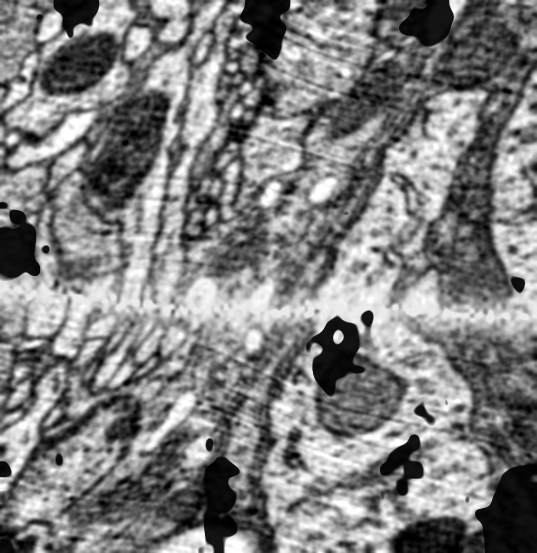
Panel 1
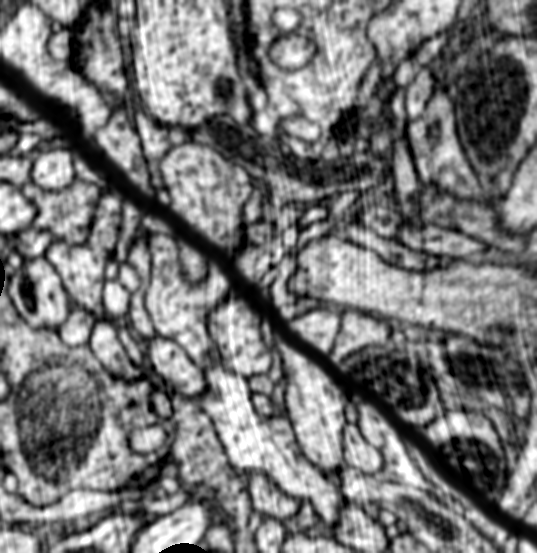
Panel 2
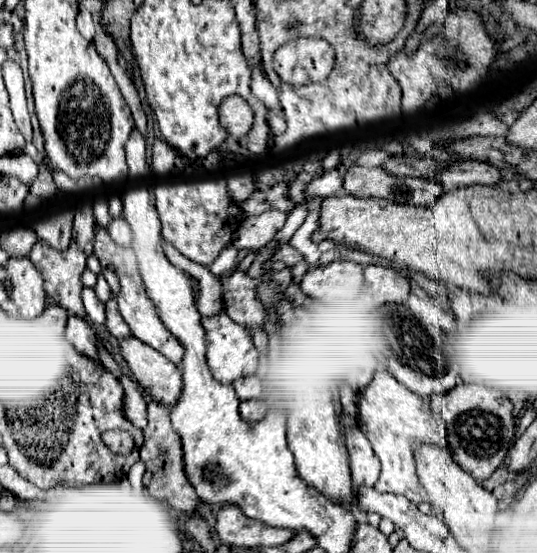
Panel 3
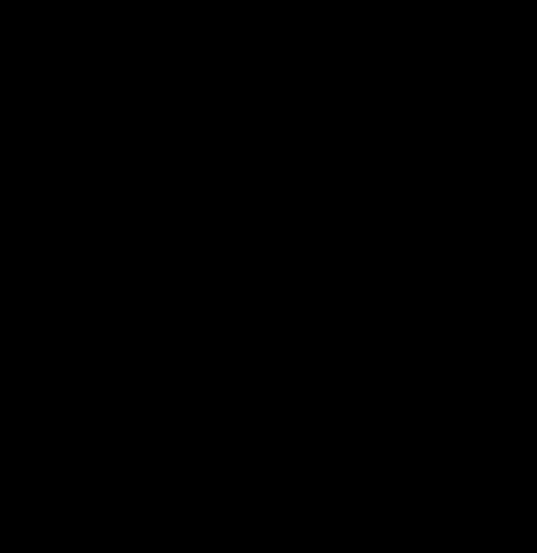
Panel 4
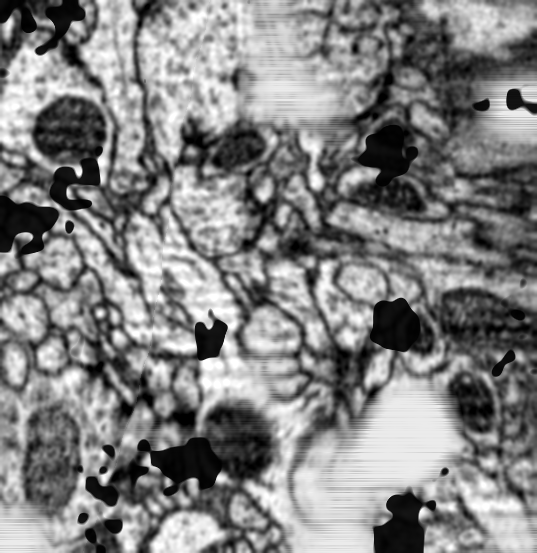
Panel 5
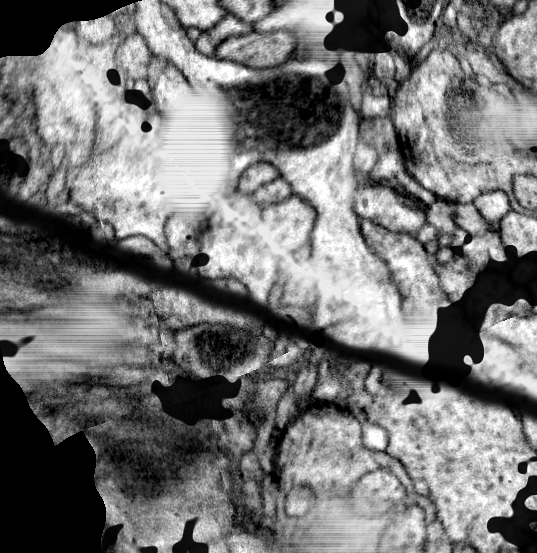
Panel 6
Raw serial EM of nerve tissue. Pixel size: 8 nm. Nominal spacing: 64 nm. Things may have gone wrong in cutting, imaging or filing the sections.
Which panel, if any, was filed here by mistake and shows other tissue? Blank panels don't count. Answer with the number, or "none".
1

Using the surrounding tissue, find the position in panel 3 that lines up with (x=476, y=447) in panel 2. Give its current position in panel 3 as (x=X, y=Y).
(x=489, y=418)

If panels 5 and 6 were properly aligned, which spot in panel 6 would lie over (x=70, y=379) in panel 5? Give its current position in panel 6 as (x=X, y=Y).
(x=468, y=189)

